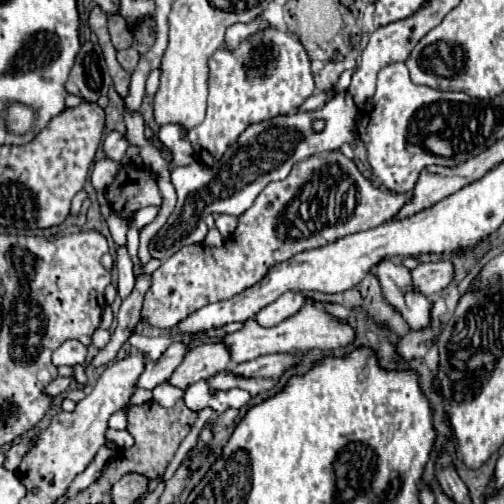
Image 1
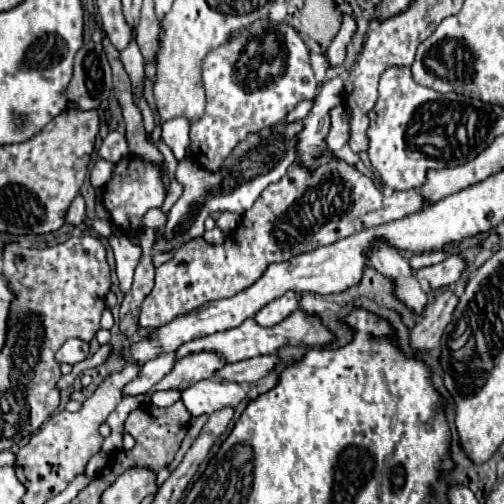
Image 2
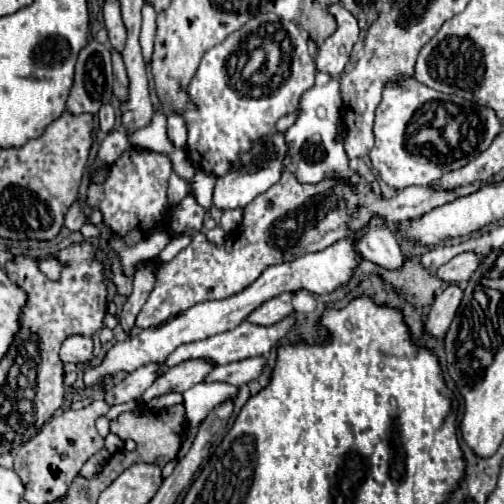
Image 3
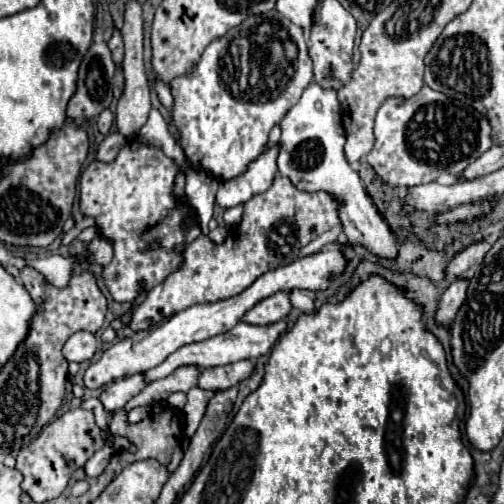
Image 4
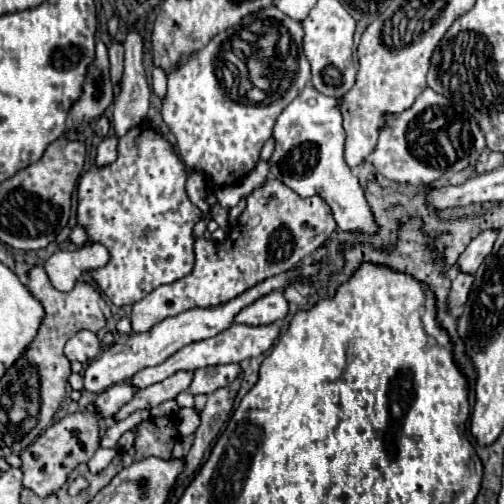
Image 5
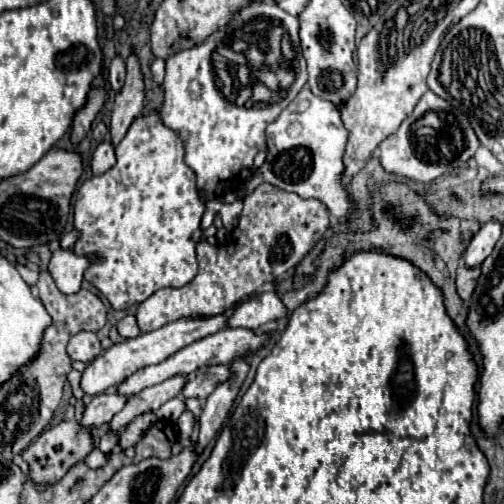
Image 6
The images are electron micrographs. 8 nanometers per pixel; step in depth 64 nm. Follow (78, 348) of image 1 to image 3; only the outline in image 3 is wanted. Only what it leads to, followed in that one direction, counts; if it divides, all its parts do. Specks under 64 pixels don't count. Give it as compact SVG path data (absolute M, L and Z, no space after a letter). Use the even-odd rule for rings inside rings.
M70 336L62 348L60 348L60 358L62 362L88 362L92 358L94 342L90 336Z

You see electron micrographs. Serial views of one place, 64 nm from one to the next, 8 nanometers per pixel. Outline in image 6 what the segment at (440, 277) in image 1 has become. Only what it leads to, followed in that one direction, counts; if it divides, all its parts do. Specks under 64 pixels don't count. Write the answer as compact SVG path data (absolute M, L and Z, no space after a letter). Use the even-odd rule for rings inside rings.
M498 220L486 222L478 234L472 238L472 242L466 248L464 254L464 264L466 266L480 266L494 250L498 238L502 236L502 224Z

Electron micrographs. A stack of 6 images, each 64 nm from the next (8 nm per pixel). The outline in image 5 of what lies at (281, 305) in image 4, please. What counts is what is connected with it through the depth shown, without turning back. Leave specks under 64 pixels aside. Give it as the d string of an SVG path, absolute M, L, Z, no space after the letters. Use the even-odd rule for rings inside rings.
M274 290L262 298L258 298L250 306L242 308L236 314L234 322L236 324L248 324L248 326L262 326L262 324L282 320L286 314L288 314L288 302L282 296L282 290Z

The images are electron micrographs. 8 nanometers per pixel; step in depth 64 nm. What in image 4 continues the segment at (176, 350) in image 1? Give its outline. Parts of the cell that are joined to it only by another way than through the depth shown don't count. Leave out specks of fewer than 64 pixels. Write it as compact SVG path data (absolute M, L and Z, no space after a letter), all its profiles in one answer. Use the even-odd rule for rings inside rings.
M134 374L134 376L128 376L128 378L122 378L122 380L116 380L112 382L108 388L102 390L100 394L100 402L104 406L104 410L122 410L124 404L136 396L142 388L146 386L142 374Z

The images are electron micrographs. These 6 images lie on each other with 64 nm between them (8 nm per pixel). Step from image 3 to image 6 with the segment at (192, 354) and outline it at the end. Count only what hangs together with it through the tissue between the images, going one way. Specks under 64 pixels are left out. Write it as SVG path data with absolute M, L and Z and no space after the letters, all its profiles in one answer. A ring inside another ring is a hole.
M222 328L220 332L212 334L212 336L206 336L206 338L200 338L196 342L192 342L190 346L178 350L176 354L172 354L170 358L166 358L164 362L160 364L154 364L154 366L146 366L142 368L140 372L134 372L128 380L124 380L116 392L120 392L120 396L132 396L132 394L138 394L142 392L144 388L148 386L154 386L154 384L160 384L172 376L186 376L190 372L194 372L196 368L202 368L202 366L212 366L212 364L230 364L234 358L240 358L244 354L250 354L250 352L256 352L264 342L268 340L268 334L256 334L252 330L246 330L246 328Z

